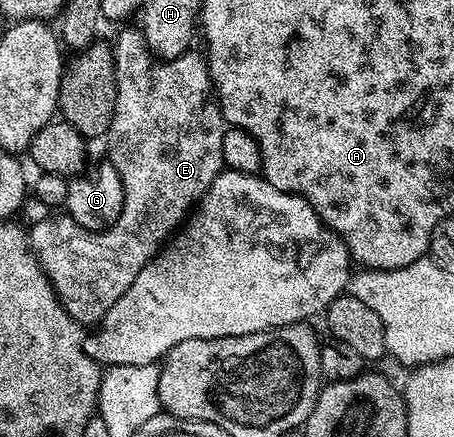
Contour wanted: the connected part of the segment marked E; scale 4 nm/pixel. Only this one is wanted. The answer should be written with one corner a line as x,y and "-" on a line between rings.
138,27
121,29
119,37
113,40
113,51
115,54
115,77
117,78
117,102
113,110
111,129
107,131
105,143
107,143
108,150
111,151
109,163
115,167
117,174
121,174
123,193
125,194
125,202
123,203
121,214
115,224
112,224
110,228
104,228
101,232
90,232
81,226
77,226
77,222
73,222
73,218
66,214
49,214
44,220
30,225
29,228
31,249
35,251
35,256
39,259
41,267
43,267
43,272
51,279
51,285
55,288
55,292
59,295
59,300
65,306
67,313
84,326
90,326
90,324
98,325
102,321
103,315
109,310
109,306
113,306
113,302
117,302
117,298
127,295
127,291
133,286
137,274
141,274
144,266
152,258
159,255
161,249
170,241
176,229
186,221
189,213
198,205
199,200
209,190
213,178
217,178
219,173
224,171
225,168
221,142
225,142
228,125
225,123
223,112
219,108
219,102
211,82
211,72
207,68
206,59
200,53
198,56
195,50
188,50
182,56
172,60
162,59
152,52
151,47
147,45
142,31

